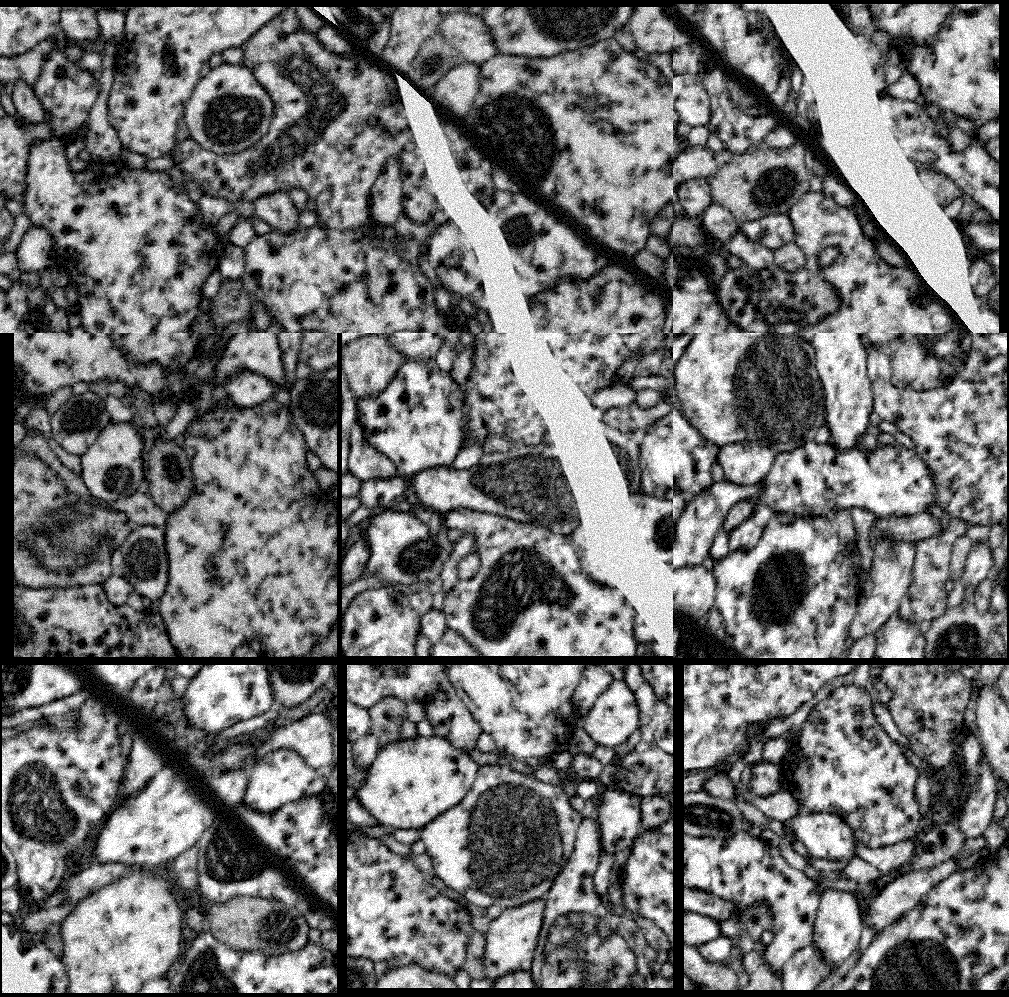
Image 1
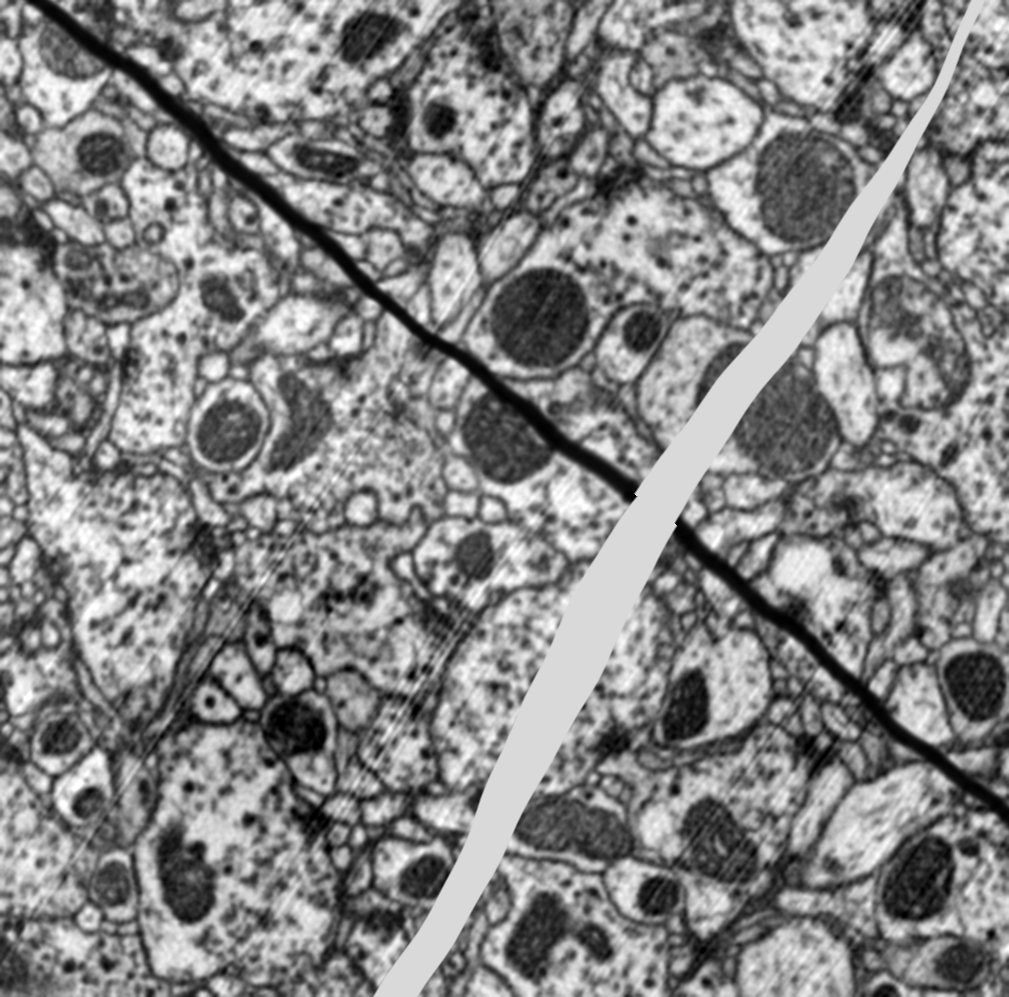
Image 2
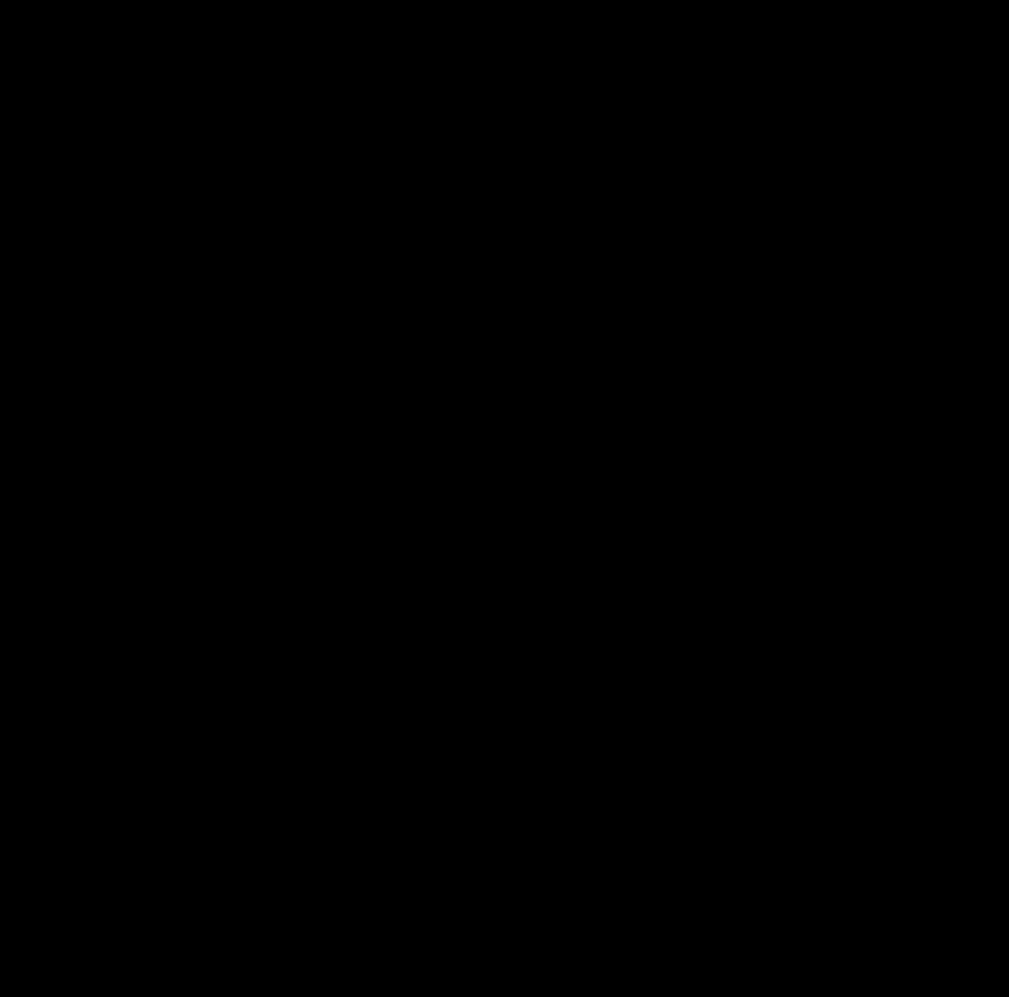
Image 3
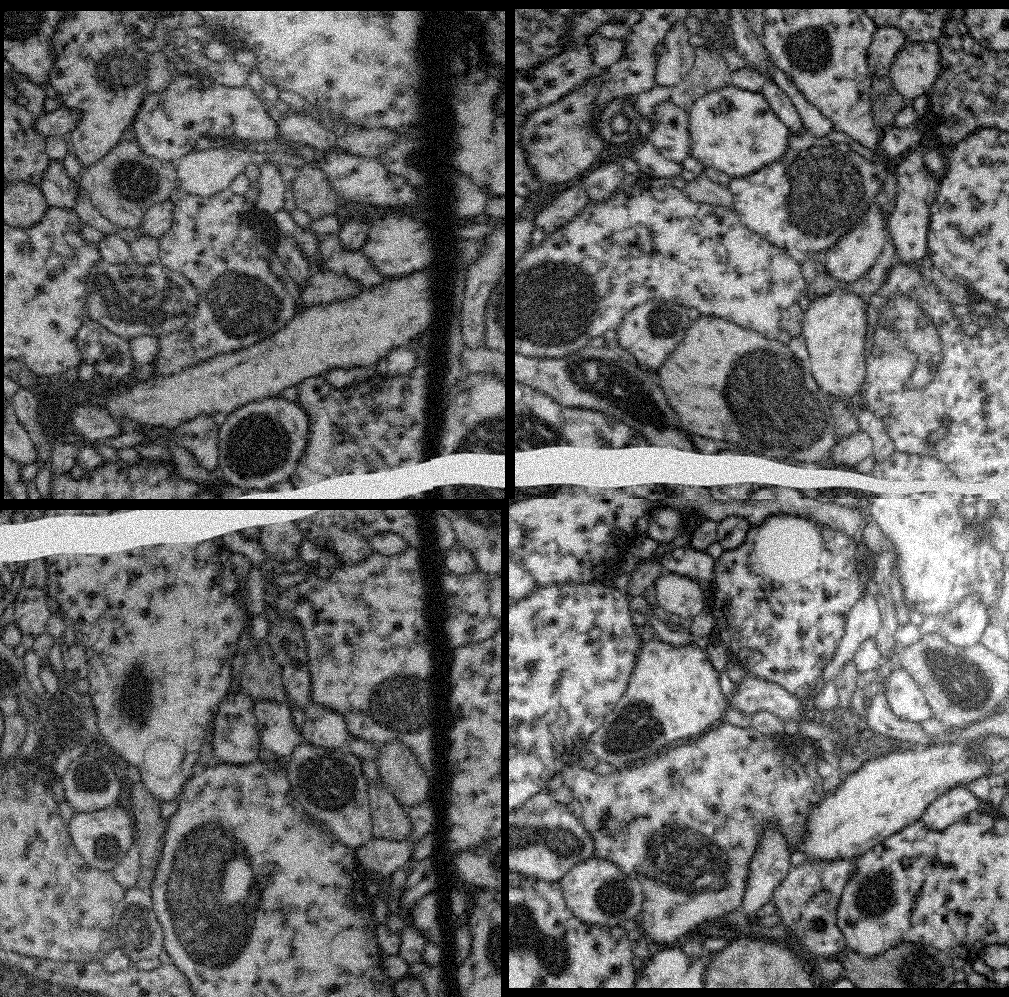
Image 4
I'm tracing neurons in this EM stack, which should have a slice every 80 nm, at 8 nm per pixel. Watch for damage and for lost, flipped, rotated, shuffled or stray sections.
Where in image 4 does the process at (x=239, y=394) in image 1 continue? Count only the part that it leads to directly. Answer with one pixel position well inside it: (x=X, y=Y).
(x=235, y=739)

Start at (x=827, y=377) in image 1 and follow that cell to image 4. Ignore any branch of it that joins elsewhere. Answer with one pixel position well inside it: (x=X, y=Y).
(x=835, y=329)

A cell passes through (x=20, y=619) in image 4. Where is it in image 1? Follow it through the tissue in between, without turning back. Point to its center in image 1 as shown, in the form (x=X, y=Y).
(x=35, y=254)

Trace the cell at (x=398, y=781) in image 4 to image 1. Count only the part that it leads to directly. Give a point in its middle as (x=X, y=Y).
(x=372, y=365)

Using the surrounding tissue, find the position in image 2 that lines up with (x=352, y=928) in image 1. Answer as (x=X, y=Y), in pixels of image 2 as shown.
(x=640, y=271)

